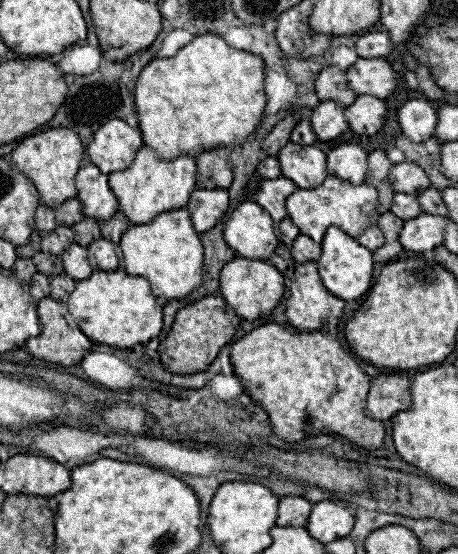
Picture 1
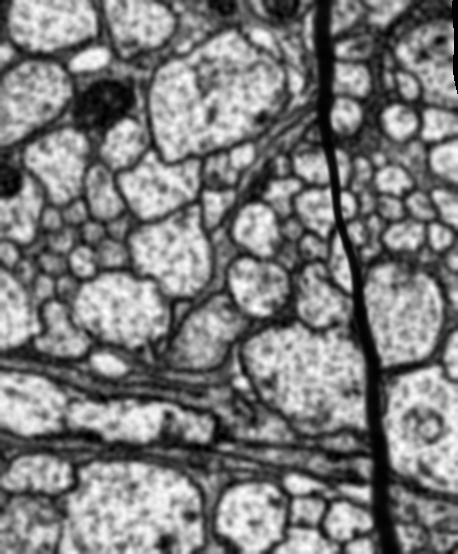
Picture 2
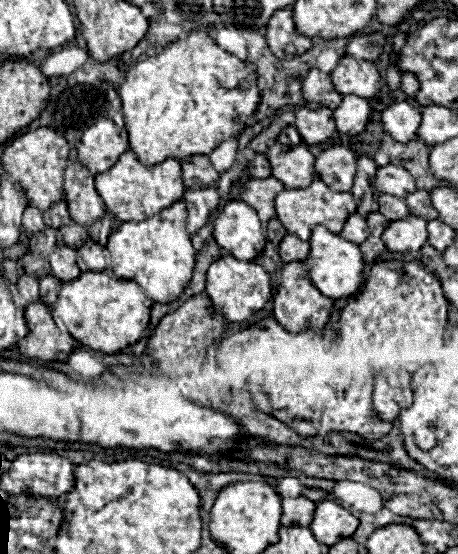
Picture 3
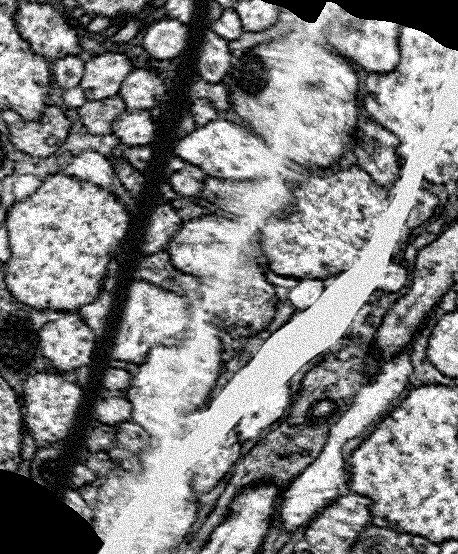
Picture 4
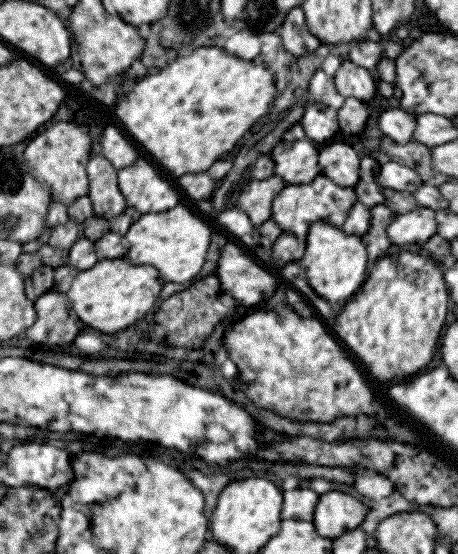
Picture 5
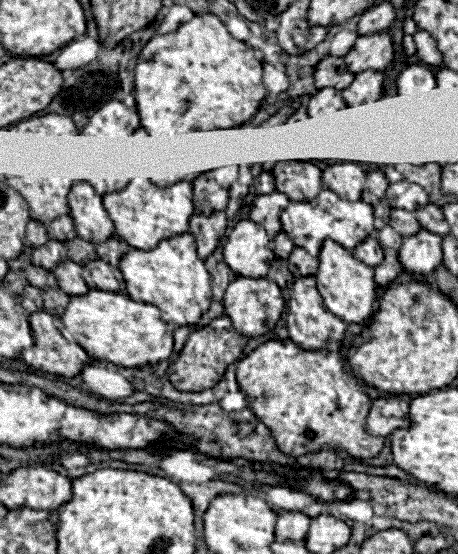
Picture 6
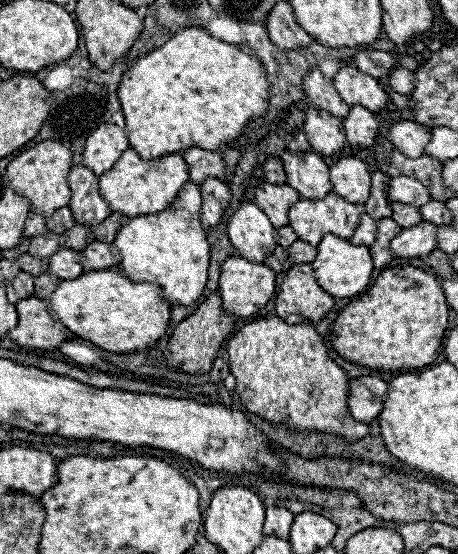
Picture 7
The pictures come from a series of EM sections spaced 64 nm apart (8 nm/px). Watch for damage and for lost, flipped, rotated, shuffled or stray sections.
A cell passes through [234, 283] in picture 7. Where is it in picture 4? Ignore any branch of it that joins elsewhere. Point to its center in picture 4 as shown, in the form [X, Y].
[212, 246]

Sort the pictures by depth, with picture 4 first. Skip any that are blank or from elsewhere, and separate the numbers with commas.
4, 1, 6, 2, 3, 5, 7

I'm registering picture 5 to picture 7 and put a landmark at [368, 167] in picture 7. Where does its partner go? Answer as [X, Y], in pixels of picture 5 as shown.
[357, 153]

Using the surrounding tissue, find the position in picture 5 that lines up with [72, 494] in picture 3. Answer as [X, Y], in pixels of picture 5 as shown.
[73, 488]

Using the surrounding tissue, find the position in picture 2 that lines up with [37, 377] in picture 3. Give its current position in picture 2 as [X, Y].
[52, 373]

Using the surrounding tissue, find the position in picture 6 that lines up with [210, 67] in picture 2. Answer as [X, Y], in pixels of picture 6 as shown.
[193, 47]

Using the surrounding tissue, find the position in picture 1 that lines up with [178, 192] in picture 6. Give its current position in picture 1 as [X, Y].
[179, 167]

